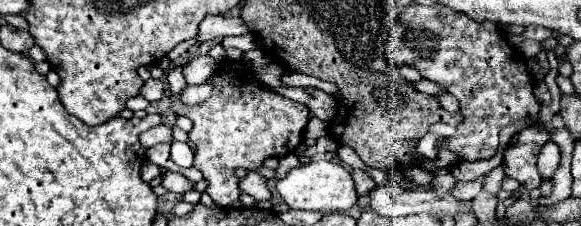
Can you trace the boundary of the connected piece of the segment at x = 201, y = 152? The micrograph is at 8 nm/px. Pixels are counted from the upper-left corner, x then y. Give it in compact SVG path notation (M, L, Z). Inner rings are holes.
M223 62L211 80L217 86L205 104L183 106L180 94L187 82L182 67L173 66L167 72L167 82L173 92L173 112L187 116L193 122L193 130L189 132L189 140L195 148L193 166L201 170L203 178L209 182L205 192L217 202L217 206L229 208L239 200L239 178L235 176L235 170L257 170L263 166L265 158L281 158L297 150L303 140L303 128L309 120L309 110L295 100L271 92L267 86L255 80L253 70L247 70L247 66L235 62Z

